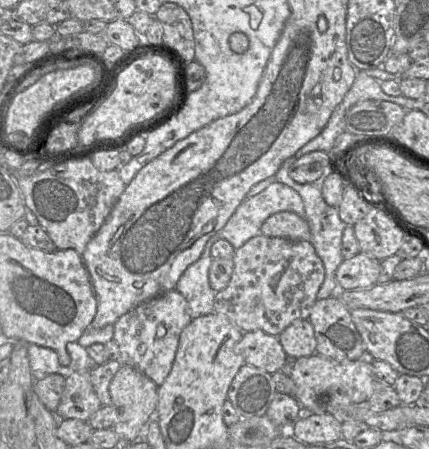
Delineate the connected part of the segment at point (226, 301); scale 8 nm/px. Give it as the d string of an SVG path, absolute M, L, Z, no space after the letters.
M258 234L235 250L233 260L234 270L228 286L215 295L215 313L225 315L243 332L262 330L278 339L295 320L309 318L325 278L323 262L310 241L291 241Z

